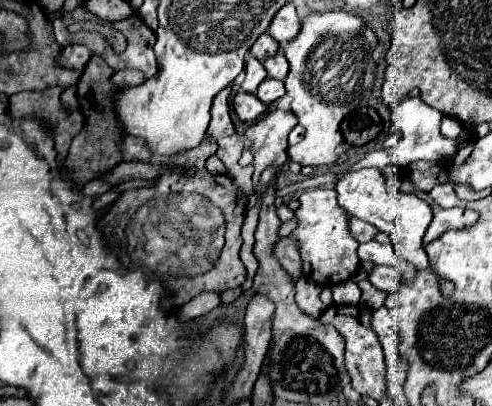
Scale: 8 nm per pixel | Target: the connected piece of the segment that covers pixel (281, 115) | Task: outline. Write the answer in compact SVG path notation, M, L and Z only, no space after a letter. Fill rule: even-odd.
M274 110L244 132L244 138L250 140L250 152L254 154L254 186L260 186L260 176L268 166L276 166L280 174L286 164L288 132L296 124L298 118L294 118L290 110Z

